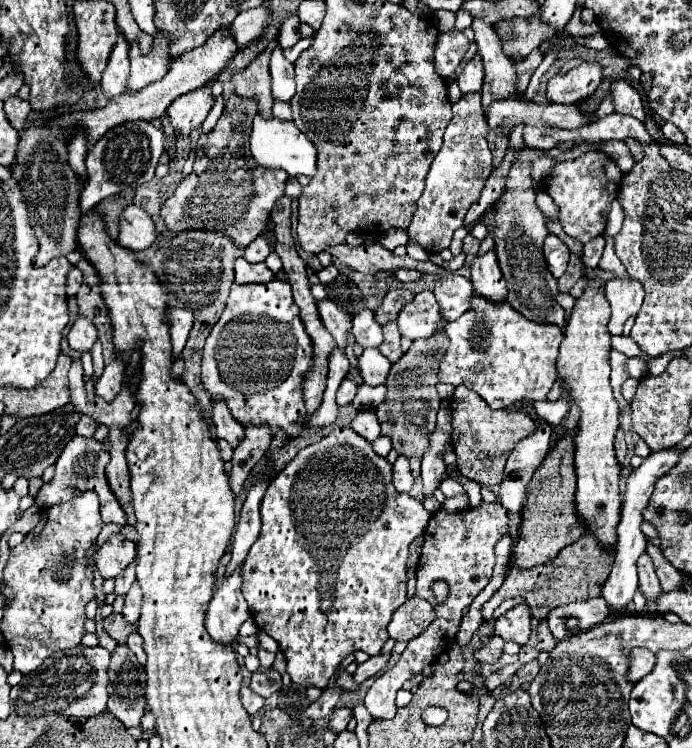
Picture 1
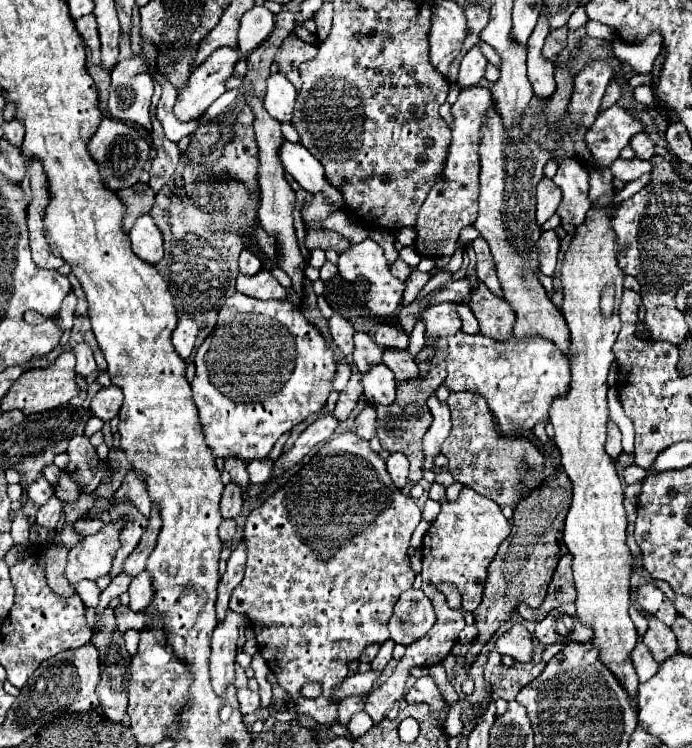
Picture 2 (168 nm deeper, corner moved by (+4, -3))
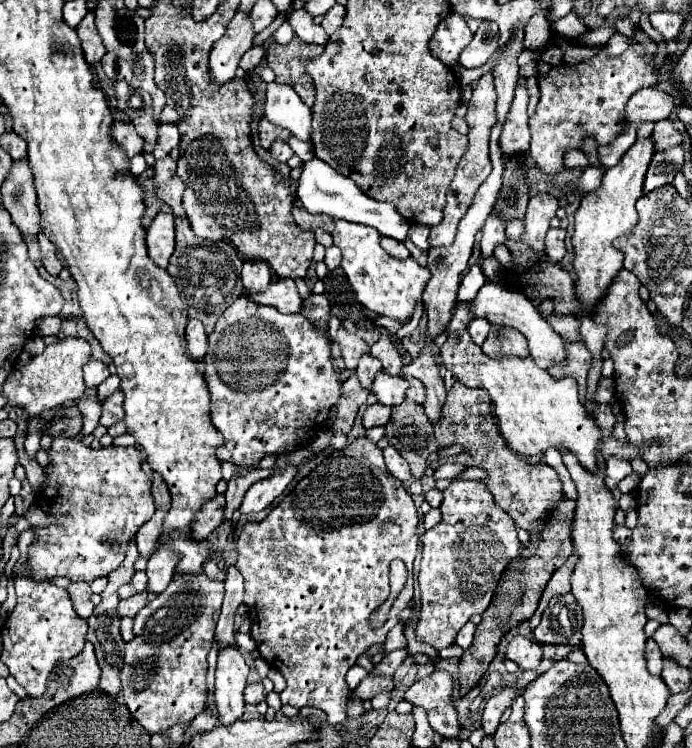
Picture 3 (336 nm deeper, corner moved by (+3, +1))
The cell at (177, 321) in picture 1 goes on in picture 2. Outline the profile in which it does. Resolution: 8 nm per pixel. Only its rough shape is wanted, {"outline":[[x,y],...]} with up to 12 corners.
{"outline":[[180,319],[172,343],[182,359],[194,349],[198,327],[192,319]]}

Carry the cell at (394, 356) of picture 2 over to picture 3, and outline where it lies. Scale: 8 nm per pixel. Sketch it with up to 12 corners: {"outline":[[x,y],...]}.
{"outline":[[405,377],[409,381],[407,399],[425,403],[425,387],[419,379]]}

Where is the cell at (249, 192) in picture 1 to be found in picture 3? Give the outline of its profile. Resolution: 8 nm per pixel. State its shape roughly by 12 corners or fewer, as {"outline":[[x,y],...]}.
{"outline":[[263,117],[259,123],[261,147],[269,149],[275,139],[287,141],[289,131],[273,127]]}

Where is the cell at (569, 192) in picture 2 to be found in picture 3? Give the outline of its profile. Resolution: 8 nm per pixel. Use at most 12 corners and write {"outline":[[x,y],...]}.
{"outline":[[587,167],[573,185],[583,193],[595,191],[601,185],[603,171]]}

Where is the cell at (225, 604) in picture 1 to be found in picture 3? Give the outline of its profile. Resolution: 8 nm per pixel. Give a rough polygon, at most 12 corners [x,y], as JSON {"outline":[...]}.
{"outline":[[237,647],[219,653],[219,723],[243,715],[249,667]]}

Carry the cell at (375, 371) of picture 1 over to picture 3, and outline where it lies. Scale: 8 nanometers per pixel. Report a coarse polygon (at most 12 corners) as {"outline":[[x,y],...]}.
{"outline":[[381,371],[373,395],[381,405],[401,405],[409,383]]}

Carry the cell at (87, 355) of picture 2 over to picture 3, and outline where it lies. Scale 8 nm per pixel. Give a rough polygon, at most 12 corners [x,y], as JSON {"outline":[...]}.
{"outline":[[103,361],[83,367],[85,385],[99,387],[111,375]]}

